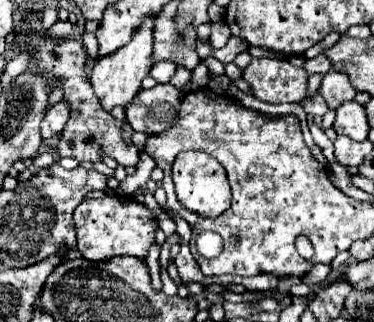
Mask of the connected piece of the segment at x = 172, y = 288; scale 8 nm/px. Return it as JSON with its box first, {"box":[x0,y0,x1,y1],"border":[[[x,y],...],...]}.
{"box":[160,269,177,296],"border":[[[160,269],[160,277],[163,284],[162,291],[168,296],[174,296],[177,294],[177,285],[170,278],[166,269]]]}

